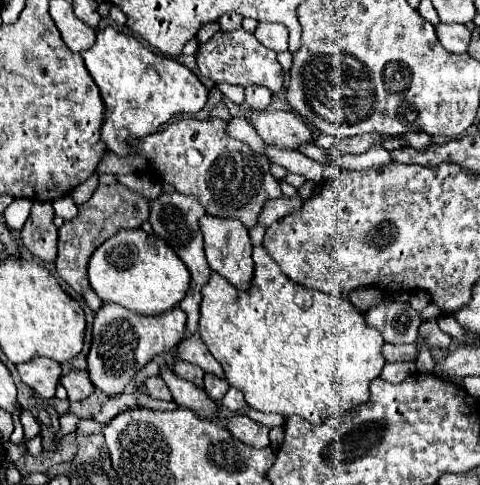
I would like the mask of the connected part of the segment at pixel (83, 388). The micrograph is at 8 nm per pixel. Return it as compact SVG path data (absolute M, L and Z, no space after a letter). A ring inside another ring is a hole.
M71 372L61 376L61 384L69 394L69 402L79 402L89 396L89 376L87 372Z

